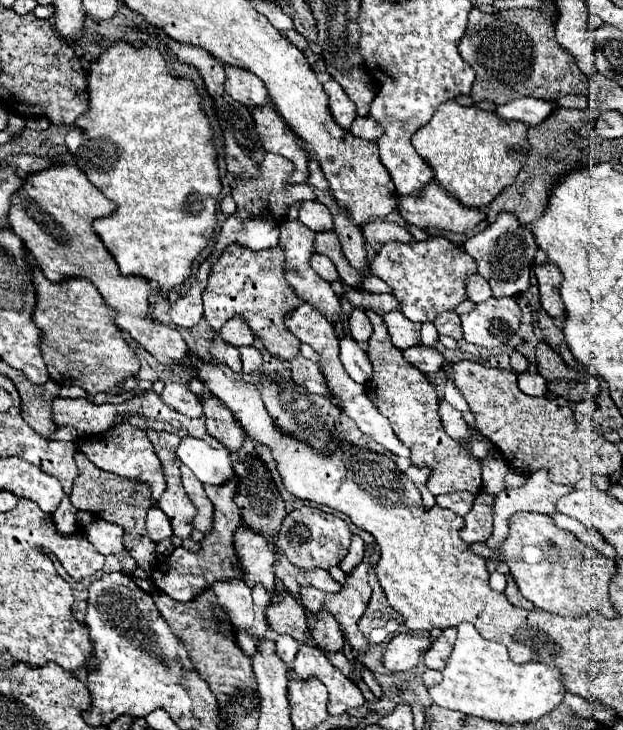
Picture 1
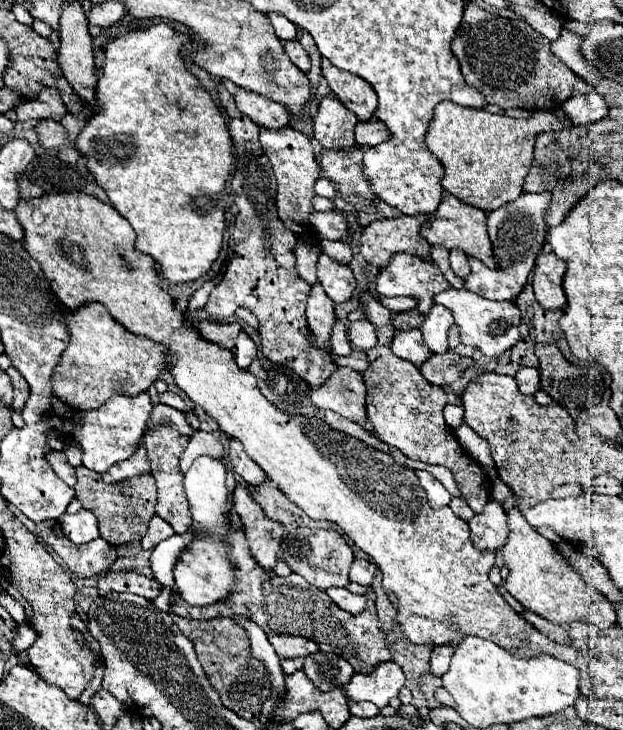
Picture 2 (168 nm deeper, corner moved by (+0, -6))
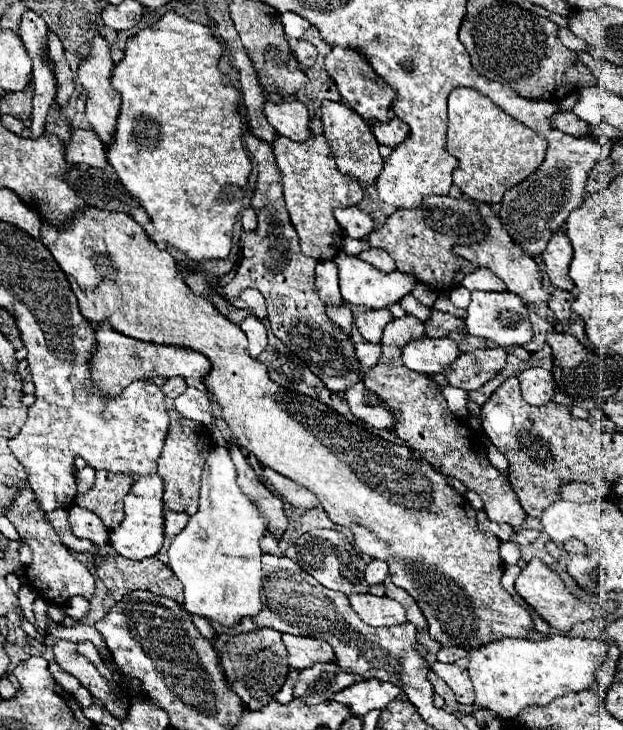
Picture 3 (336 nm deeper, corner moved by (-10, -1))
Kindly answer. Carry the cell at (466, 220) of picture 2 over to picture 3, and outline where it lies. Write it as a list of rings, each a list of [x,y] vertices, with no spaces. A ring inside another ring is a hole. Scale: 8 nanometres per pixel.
[[[475,202],[475,206],[479,208],[479,216],[483,218],[485,222],[485,228],[487,228],[487,234],[481,242],[475,242],[475,244],[469,244],[469,246],[455,246],[453,252],[477,266],[485,266],[489,270],[493,270],[505,284],[511,292],[515,292],[517,296],[523,298],[523,302],[541,302],[541,300],[547,300],[549,294],[543,290],[541,286],[541,272],[539,272],[539,266],[533,258],[529,256],[523,256],[523,250],[519,250],[519,246],[511,240],[511,236],[505,232],[505,228],[501,226],[497,214],[491,210],[489,204],[483,204],[483,202]]]

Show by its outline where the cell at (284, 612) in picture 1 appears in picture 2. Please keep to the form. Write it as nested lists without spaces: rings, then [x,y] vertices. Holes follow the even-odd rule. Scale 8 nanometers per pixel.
[[[277,635],[269,637],[269,643],[277,651],[281,659],[299,659],[311,653],[317,653],[319,647],[315,641],[305,639],[305,637],[291,637],[291,635]]]

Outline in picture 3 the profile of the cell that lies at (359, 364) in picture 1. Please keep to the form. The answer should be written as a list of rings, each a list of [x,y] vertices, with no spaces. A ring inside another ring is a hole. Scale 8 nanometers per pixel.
[[[327,306],[327,314],[329,318],[347,334],[351,336],[351,326],[353,326],[353,312],[349,310],[349,306],[339,306],[339,308],[333,308],[333,306]]]

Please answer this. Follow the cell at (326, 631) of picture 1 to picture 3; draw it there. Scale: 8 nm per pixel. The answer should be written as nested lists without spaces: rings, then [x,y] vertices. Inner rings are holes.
[[[315,662],[307,670],[299,672],[299,682],[295,684],[293,694],[303,698],[307,704],[321,704],[333,694],[351,686],[359,676],[349,674],[337,662]]]

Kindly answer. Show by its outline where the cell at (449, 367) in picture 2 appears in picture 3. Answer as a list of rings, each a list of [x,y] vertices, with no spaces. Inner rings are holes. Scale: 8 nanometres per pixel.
[[[485,348],[461,352],[457,360],[443,370],[445,380],[463,390],[477,390],[487,380],[491,380],[505,366],[507,352],[503,348]]]

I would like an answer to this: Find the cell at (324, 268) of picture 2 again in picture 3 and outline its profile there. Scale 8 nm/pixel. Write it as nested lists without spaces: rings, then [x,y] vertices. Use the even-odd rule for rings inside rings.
[[[343,250],[333,258],[333,262],[337,264],[337,270],[339,270],[339,288],[341,288],[341,296],[345,304],[363,304],[363,306],[379,310],[379,308],[385,308],[387,304],[399,302],[417,284],[417,278],[413,274],[403,274],[399,270],[383,274],[371,264],[359,260],[357,256],[349,256]]]

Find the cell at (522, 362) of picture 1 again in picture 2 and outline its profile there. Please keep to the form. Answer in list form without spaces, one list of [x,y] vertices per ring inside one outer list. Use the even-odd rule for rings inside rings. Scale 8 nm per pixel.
[[[521,367],[515,375],[517,379],[517,385],[519,385],[519,391],[523,395],[529,395],[533,397],[537,391],[539,391],[539,371],[533,369],[533,367]]]

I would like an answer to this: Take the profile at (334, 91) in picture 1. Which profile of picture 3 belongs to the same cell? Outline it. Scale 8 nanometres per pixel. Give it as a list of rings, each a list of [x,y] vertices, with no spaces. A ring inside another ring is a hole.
[[[331,100],[321,102],[321,120],[323,120],[323,136],[331,144],[331,152],[339,172],[355,176],[365,184],[373,184],[383,166],[383,158],[379,154],[379,144],[371,134],[369,124],[343,102],[331,102]]]

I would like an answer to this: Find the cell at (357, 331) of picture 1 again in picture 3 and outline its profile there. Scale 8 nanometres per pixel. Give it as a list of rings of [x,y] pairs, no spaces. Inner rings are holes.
[[[367,310],[363,314],[357,316],[355,324],[357,324],[357,330],[359,334],[371,342],[371,344],[379,344],[381,340],[381,334],[383,334],[383,328],[385,324],[391,320],[393,316],[387,312],[387,310]]]

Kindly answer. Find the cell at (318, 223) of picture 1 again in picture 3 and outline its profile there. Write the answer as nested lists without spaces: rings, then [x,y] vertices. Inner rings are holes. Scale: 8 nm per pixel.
[[[351,206],[351,208],[337,208],[333,214],[335,214],[337,224],[341,226],[341,230],[349,238],[365,238],[373,230],[371,216],[365,214],[365,212],[361,212],[355,206]]]

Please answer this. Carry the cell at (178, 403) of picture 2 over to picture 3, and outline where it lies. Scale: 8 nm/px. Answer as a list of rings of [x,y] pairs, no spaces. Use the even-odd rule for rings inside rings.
[[[169,378],[169,380],[161,386],[161,390],[163,390],[165,396],[177,398],[177,396],[181,396],[181,394],[187,390],[187,382],[185,382],[185,378]]]

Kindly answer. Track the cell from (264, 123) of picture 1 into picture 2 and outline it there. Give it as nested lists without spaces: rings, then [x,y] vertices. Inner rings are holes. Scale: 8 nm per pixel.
[[[283,127],[279,131],[273,129],[261,129],[261,147],[265,151],[265,155],[271,161],[275,179],[277,179],[277,213],[283,221],[283,225],[293,231],[297,237],[299,235],[307,235],[307,239],[313,239],[313,229],[309,227],[309,215],[315,211],[313,209],[313,197],[315,197],[315,181],[319,177],[319,163],[315,161],[315,153],[313,153],[313,145],[309,141],[307,135],[291,129],[291,127]]]

